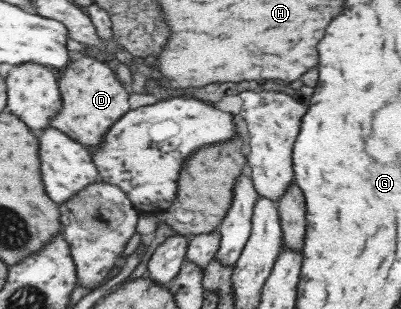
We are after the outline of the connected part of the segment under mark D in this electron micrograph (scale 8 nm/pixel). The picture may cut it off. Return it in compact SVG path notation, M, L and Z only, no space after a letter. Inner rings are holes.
M91 55L73 56L56 82L61 109L57 116L51 117L49 125L86 147L99 147L107 129L129 110L127 88L109 67Z

